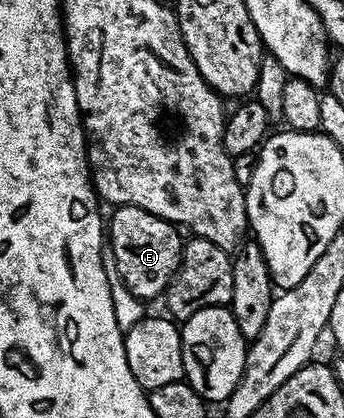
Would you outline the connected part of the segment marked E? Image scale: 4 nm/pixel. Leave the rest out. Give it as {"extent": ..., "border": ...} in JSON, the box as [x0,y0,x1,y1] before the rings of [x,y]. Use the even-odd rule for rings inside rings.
{"extent":[109,206,184,300],"border":[[[120,206],[114,212],[116,214],[109,218],[109,244],[113,248],[113,256],[117,256],[117,272],[121,272],[125,288],[144,300],[158,294],[160,297],[171,283],[183,257],[184,239],[179,238],[176,223],[166,222],[164,218],[136,206]]]}

